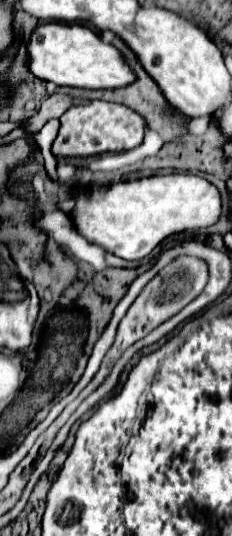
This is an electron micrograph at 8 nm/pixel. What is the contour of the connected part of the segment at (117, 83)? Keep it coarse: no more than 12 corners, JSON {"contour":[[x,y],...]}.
{"contour":[[48,22],[28,42],[30,70],[56,86],[136,82],[124,54],[84,24]]}

